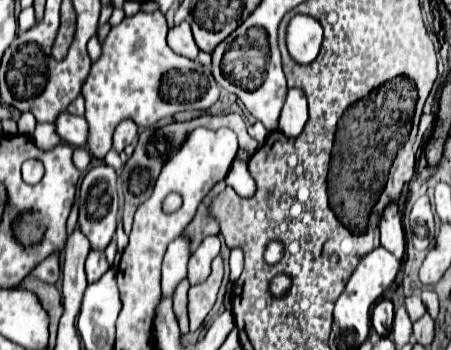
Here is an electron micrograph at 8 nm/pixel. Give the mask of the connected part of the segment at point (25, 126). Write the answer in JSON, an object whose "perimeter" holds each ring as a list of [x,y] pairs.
{"perimeter":[[[24,112],[18,120],[18,130],[20,134],[26,134],[26,136],[32,136],[34,134],[34,128],[36,128],[36,118],[30,114],[30,112]]]}

